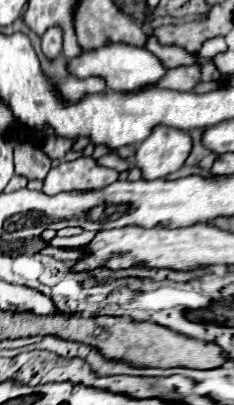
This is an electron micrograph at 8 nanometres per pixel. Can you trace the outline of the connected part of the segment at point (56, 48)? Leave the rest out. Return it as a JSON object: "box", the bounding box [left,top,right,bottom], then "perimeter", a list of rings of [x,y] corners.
{"box":[42,26,62,60],"perimeter":[[[56,26],[42,36],[42,54],[48,60],[54,60],[60,54],[60,50],[62,50],[62,34],[60,34],[60,28]]]}

